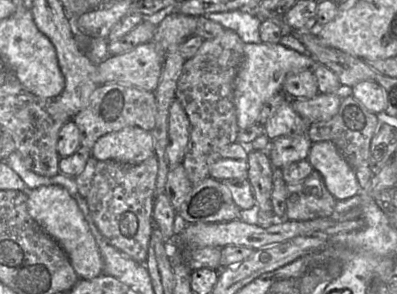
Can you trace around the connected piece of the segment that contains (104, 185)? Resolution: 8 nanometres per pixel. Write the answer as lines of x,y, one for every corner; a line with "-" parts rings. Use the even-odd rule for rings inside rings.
155,155
139,164
99,161
86,197
90,215
106,241
137,262
145,263
154,222
152,218
159,161

